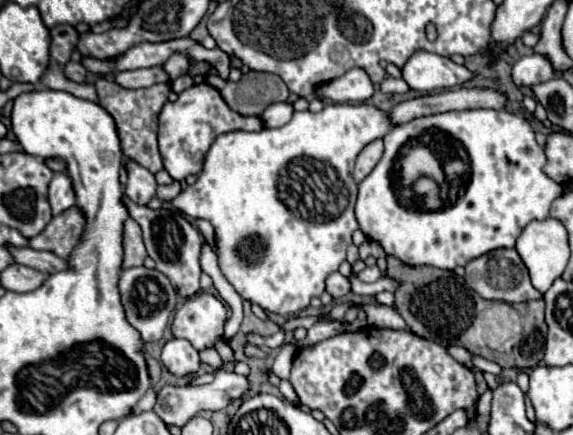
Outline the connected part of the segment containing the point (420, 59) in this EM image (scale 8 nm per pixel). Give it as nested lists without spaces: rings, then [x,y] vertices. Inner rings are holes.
[[[415,51],[401,67],[401,77],[411,89],[429,93],[435,89],[459,85],[467,81],[471,73],[463,65],[453,63],[449,57],[435,55],[429,51]]]

